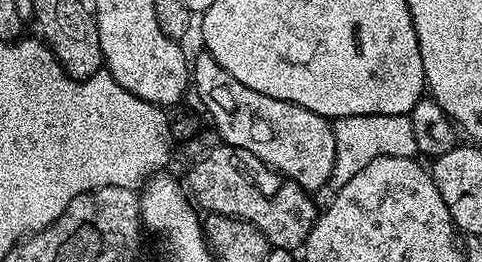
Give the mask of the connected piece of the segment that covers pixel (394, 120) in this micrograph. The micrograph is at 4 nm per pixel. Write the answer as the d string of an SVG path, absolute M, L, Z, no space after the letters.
M356 115L343 117L332 124L335 141L334 188L342 187L359 169L371 165L375 157L414 158L418 154L415 141L415 125L409 115Z

